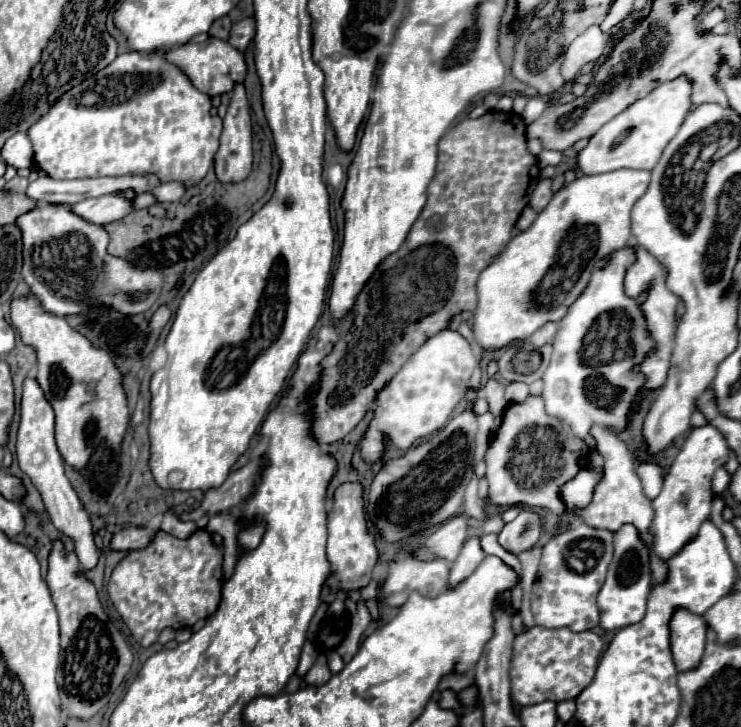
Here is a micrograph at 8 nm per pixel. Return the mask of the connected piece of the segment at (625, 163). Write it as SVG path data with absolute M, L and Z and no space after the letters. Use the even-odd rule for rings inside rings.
M679 75L671 81L659 83L649 95L645 95L643 99L637 99L631 107L627 107L615 119L605 123L605 127L601 127L601 131L597 131L591 137L589 145L577 155L579 171L585 175L595 175L595 173L615 171L621 167L653 169L657 159L661 157L661 151L667 147L669 139L673 139L673 135L679 131L681 123L685 121L685 115L691 109L691 91L693 91L693 85L687 79L687 75ZM625 129L631 129L627 139L621 145L611 147L617 135L623 133Z

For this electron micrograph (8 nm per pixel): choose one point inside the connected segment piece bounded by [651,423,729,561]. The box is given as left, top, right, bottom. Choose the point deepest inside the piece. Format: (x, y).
(685, 502)

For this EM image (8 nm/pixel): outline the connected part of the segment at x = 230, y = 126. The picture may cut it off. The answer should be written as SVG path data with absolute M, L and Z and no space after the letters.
M237 83L233 89L227 115L223 117L221 145L215 155L215 173L217 179L241 181L249 175L253 165L251 149L251 115L243 83Z

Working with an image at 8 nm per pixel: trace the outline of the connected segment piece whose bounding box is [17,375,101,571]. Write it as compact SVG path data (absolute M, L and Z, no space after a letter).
M27 375L23 381L23 401L21 401L21 425L17 435L17 459L23 473L27 473L33 481L33 485L39 489L43 503L47 507L47 513L51 517L51 523L67 537L75 541L75 553L79 557L79 563L85 571L93 569L99 561L99 549L93 541L93 527L89 521L87 511L83 509L75 489L71 487L69 479L63 471L63 459L59 455L59 449L55 445L55 415L51 409L51 403L45 399L43 389L39 387L37 379Z

